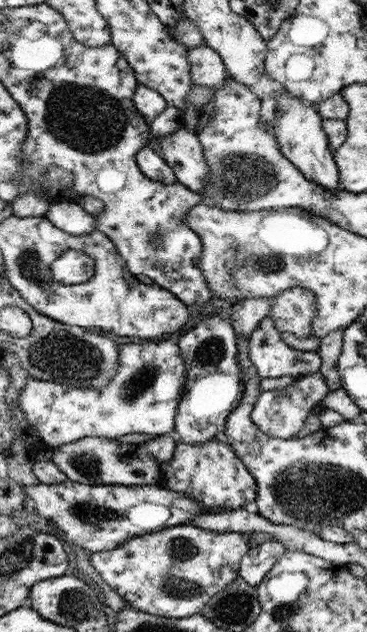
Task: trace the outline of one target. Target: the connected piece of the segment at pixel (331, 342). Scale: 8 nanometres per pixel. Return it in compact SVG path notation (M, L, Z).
M339 329L328 337L322 338L322 344L317 353L322 357L322 364L319 368L320 374L327 379L327 385L332 391L341 388L342 383L336 368L338 357L343 347L343 336L346 329Z

